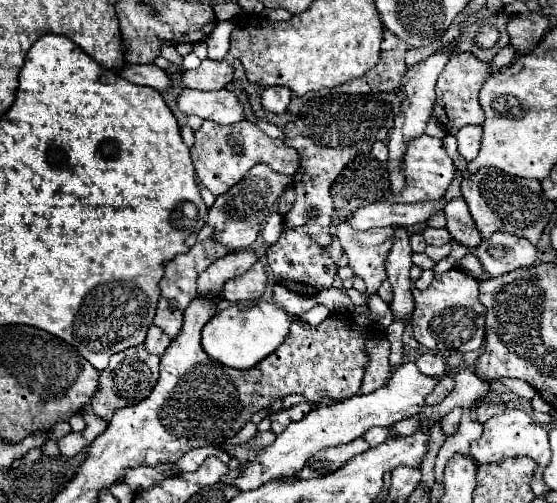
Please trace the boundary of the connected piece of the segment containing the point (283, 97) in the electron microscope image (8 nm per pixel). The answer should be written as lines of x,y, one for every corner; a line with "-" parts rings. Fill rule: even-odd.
266,87
262,91
262,107
272,113
284,113
292,99
292,91
288,87

